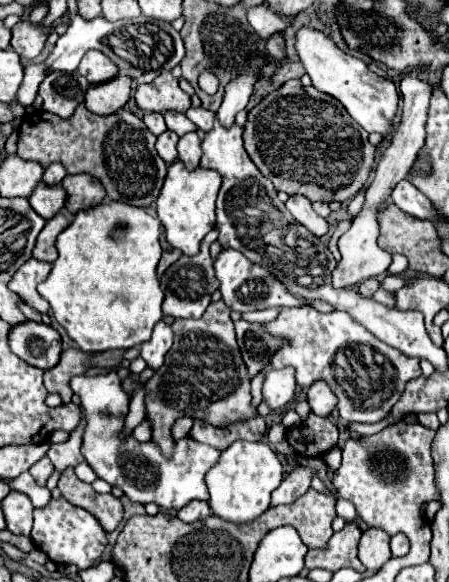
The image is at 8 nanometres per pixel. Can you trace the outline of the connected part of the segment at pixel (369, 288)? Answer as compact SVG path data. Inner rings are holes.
M370 278L370 280L364 280L358 284L358 292L364 296L364 298L372 298L372 294L378 290L380 282L376 278Z

